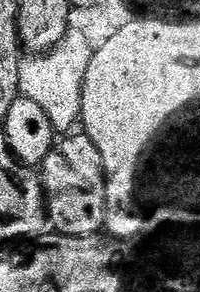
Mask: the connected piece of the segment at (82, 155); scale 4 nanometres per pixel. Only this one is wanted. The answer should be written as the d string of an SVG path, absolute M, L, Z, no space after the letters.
M75 133L62 137L39 167L39 177L45 188L45 206L56 233L67 236L101 234L110 219L103 156L99 156L99 148L95 148L88 134Z

